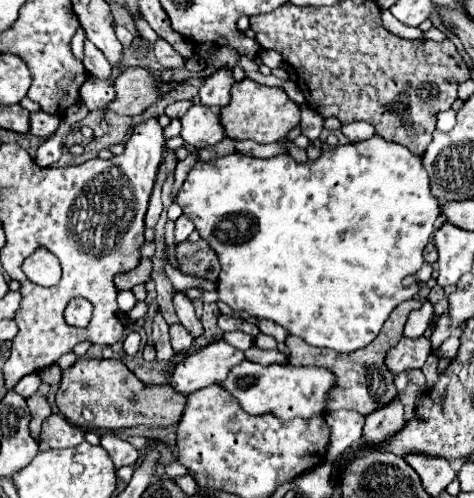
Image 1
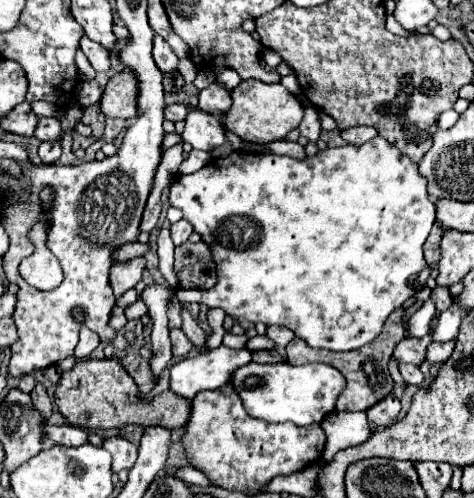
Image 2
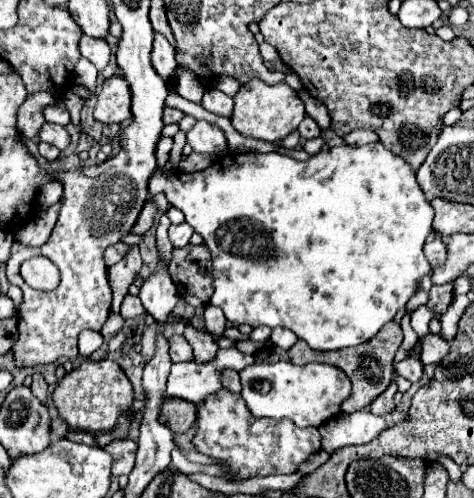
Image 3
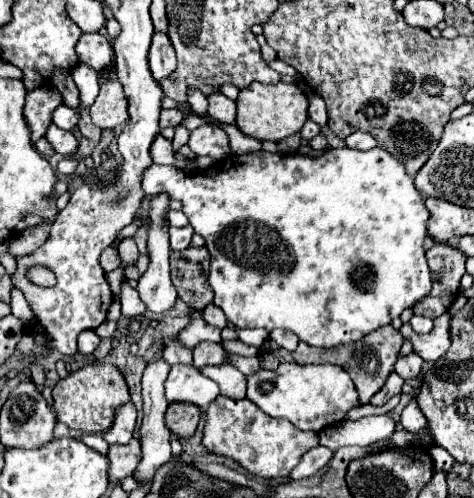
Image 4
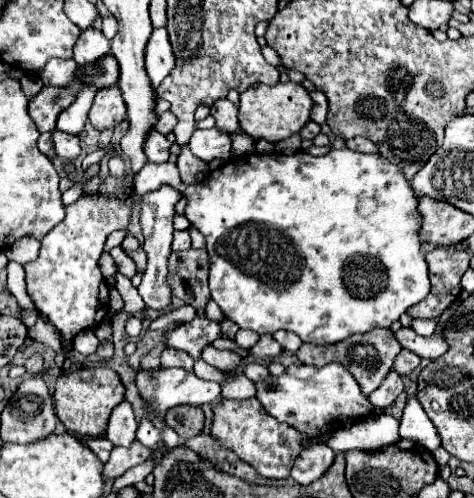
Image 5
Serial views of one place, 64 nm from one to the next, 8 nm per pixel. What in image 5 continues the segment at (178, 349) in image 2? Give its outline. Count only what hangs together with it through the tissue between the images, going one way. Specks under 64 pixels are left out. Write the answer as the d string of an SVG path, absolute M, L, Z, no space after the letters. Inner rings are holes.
M166 348L162 352L162 366L164 368L178 366L178 368L184 368L184 370L190 372L192 370L192 364L194 364L194 360L186 352L180 352L180 350L174 350L174 348Z

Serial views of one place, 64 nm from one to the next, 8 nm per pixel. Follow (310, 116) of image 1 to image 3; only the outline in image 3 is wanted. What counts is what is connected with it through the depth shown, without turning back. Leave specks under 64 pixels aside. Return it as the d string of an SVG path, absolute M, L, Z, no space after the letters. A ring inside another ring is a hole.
M306 116L306 120L300 124L300 130L298 130L298 132L300 132L300 136L306 138L306 140L320 136L320 128L318 128L318 124L316 124L310 116Z

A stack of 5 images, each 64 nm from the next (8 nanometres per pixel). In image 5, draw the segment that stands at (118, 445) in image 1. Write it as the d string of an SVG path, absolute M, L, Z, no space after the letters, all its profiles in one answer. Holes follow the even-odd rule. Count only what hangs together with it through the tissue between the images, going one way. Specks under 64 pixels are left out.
M138 440L132 442L132 446L128 448L122 448L122 446L116 446L110 454L110 460L106 462L104 466L104 476L108 478L118 478L122 476L128 468L144 462L150 458L150 452L148 448L144 448L144 444L140 444Z

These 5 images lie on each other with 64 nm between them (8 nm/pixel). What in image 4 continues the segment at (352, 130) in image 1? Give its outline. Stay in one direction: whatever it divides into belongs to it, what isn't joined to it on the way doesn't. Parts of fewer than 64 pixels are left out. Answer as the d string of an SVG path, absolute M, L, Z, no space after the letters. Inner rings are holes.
M354 132L352 136L346 138L346 146L356 148L356 150L370 150L370 148L376 148L376 140L370 134Z

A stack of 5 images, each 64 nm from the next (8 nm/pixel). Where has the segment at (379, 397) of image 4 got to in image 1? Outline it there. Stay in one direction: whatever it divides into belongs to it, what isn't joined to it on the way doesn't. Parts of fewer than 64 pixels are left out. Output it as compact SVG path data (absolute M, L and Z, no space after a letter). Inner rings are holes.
M392 400L390 404L386 404L366 416L362 442L364 444L380 444L388 436L392 436L396 430L400 430L402 426L404 426L402 404L400 404L400 400Z

